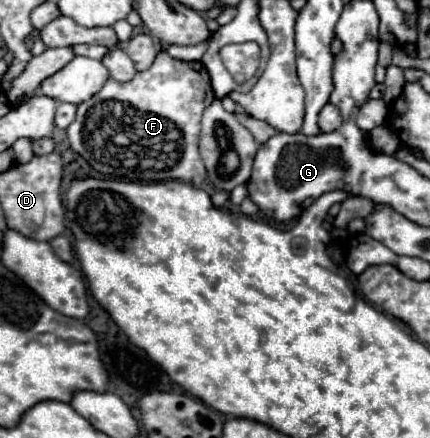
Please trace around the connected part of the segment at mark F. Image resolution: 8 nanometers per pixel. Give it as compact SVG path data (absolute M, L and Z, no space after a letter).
M161 51L153 65L139 71L131 81L119 83L107 79L103 89L95 93L89 101L77 105L77 117L67 127L67 139L75 153L79 153L95 171L129 181L167 181L179 179L191 185L201 185L207 177L205 165L199 155L199 131L201 115L205 107L213 103L213 89L209 85L209 75L199 61L177 61L169 53Z

